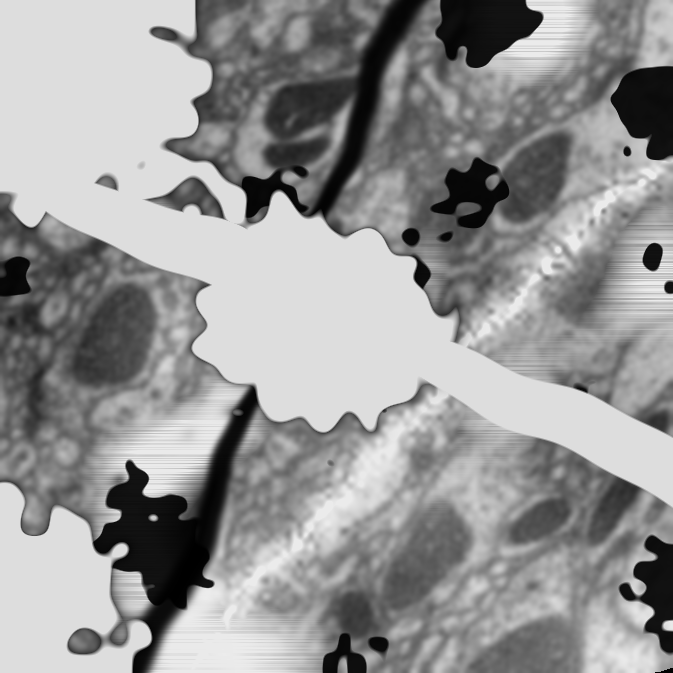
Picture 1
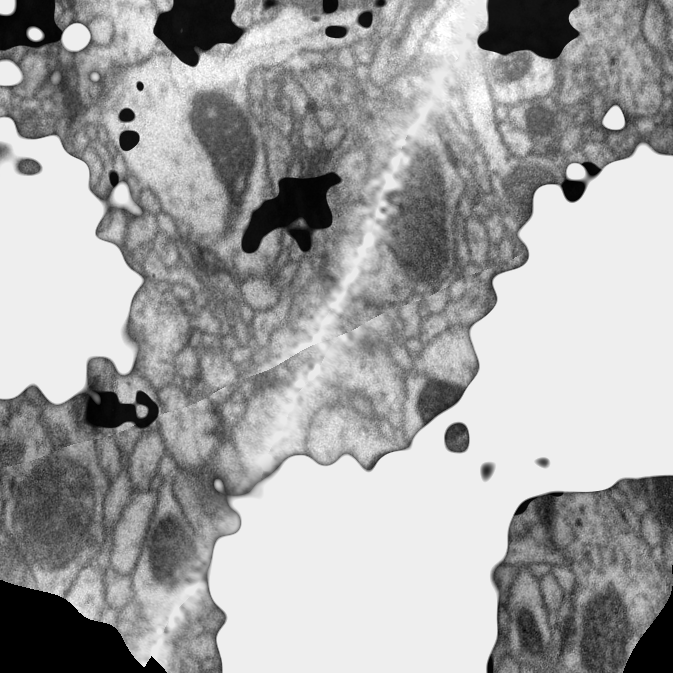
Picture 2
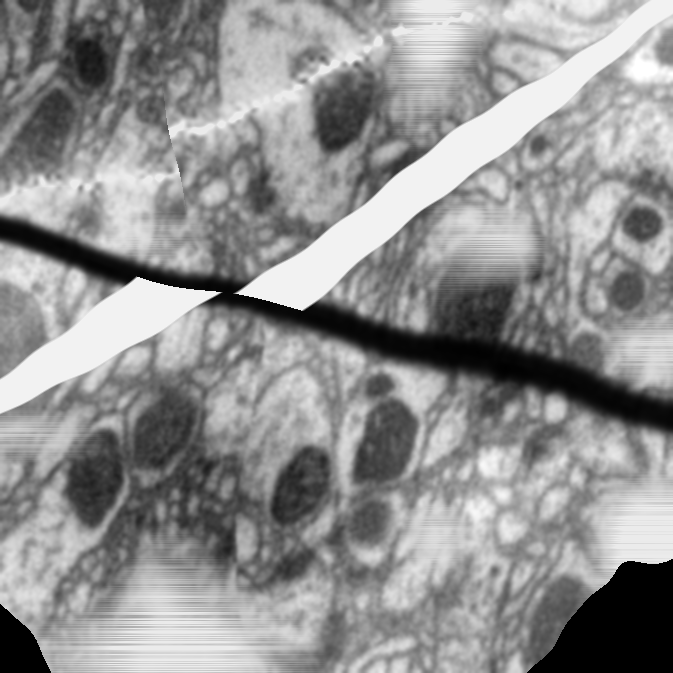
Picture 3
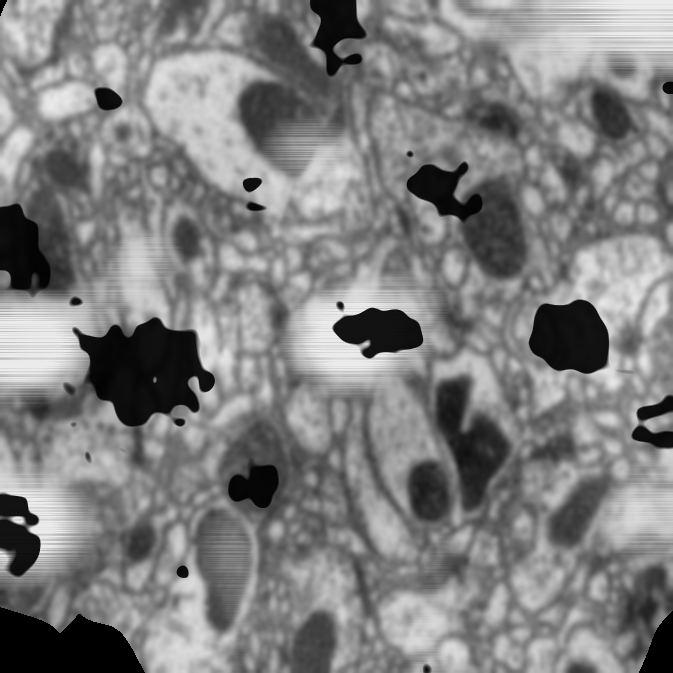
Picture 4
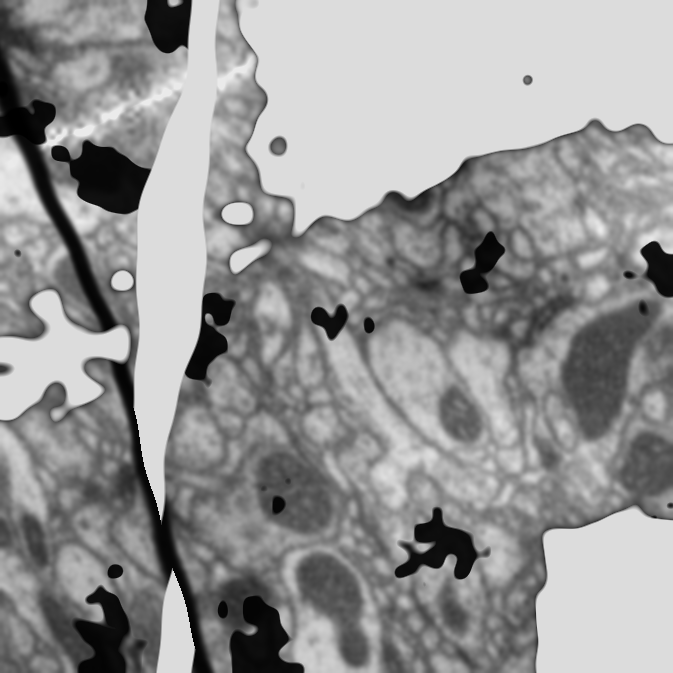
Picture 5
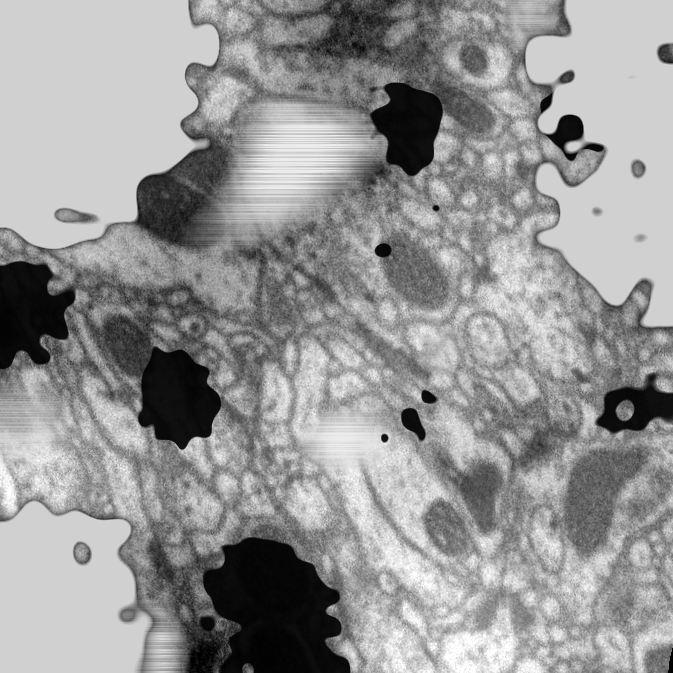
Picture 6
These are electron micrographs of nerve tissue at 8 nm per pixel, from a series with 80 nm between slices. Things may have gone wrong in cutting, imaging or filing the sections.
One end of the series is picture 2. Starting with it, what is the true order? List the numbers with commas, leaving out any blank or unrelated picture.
2, 3, 1, 4, 6, 5

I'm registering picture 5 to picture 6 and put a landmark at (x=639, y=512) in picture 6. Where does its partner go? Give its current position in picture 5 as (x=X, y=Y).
(x=646, y=373)

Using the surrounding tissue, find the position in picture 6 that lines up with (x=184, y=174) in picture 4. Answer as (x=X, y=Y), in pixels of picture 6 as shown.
(x=106, y=290)

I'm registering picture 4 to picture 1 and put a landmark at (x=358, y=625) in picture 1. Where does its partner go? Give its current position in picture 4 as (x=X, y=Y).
(x=48, y=163)

